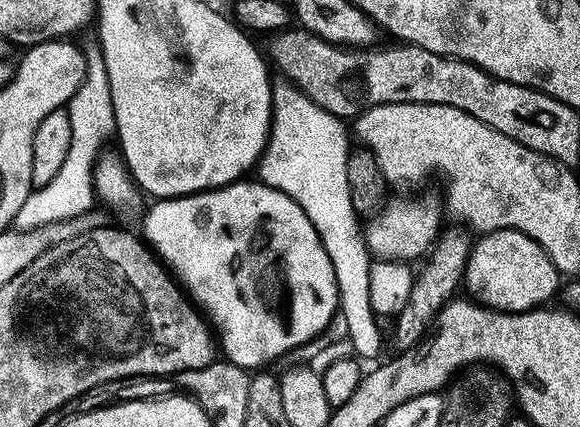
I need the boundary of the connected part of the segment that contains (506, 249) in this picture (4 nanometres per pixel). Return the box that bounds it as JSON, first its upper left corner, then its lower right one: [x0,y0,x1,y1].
[463,229,563,311]

